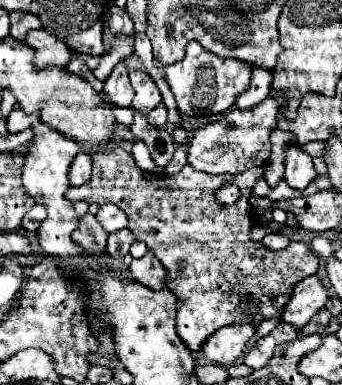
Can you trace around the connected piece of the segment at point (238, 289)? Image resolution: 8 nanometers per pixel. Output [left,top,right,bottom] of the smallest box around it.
[67,141,319,351]

